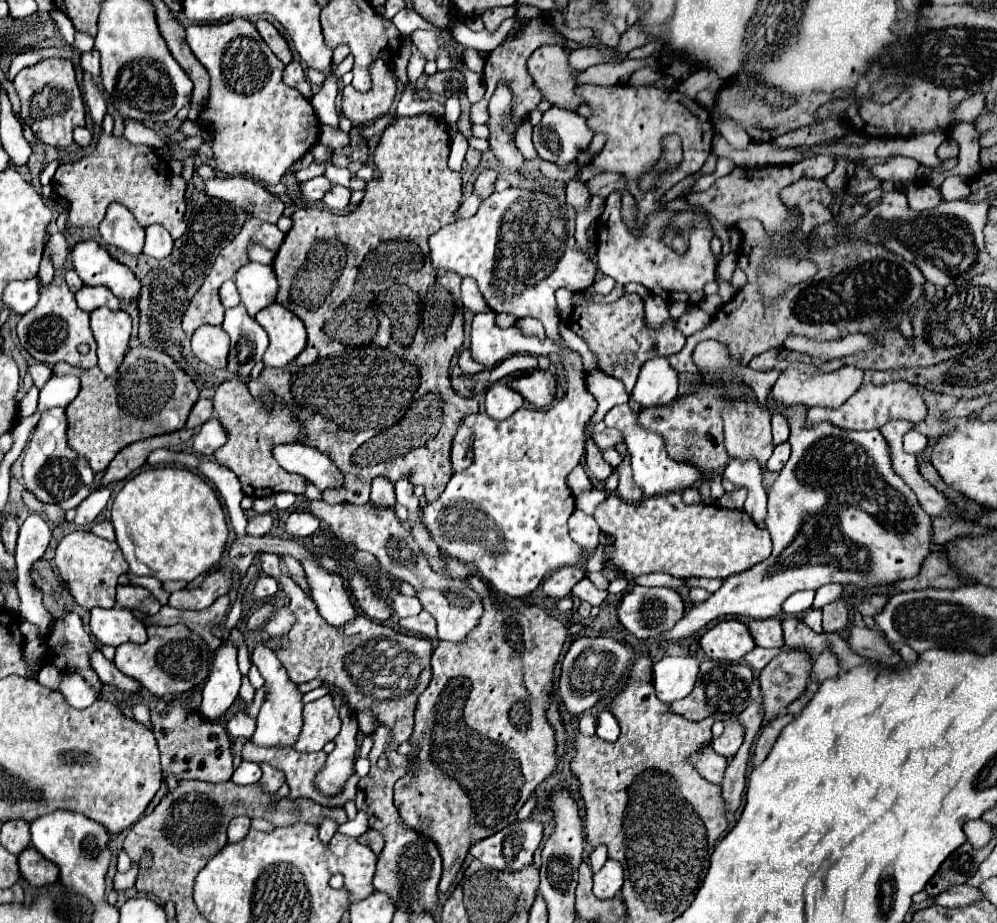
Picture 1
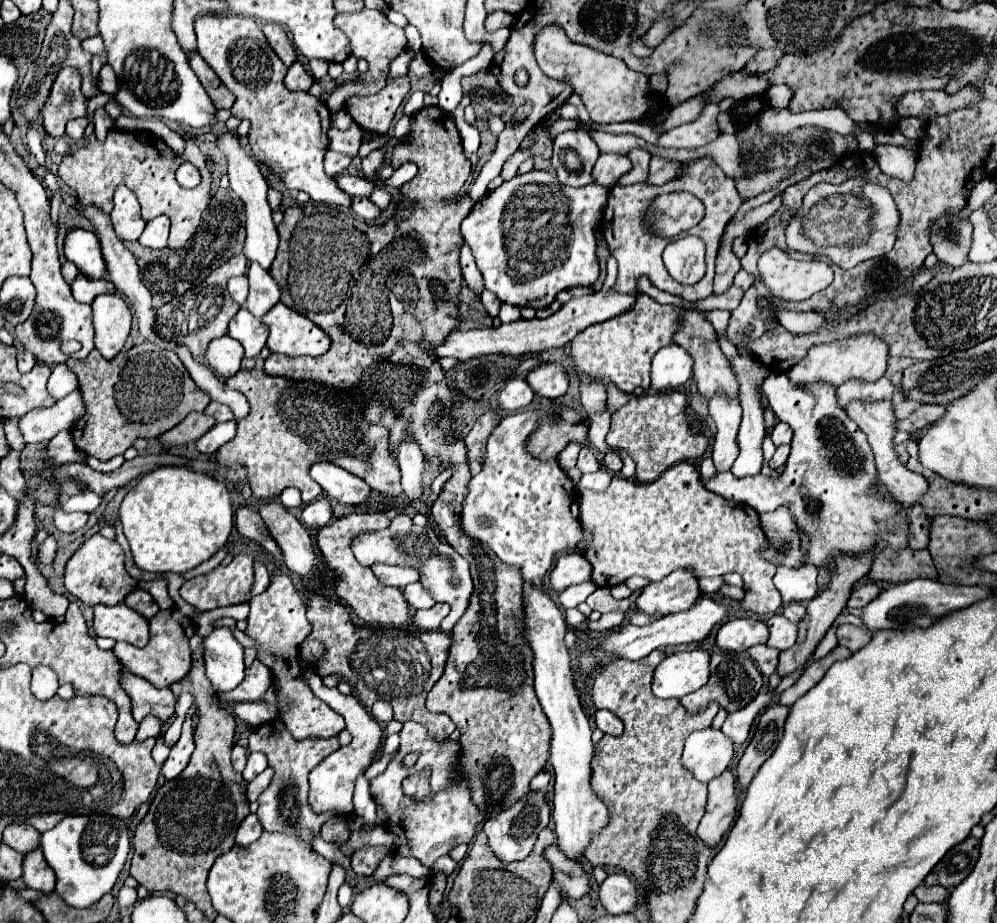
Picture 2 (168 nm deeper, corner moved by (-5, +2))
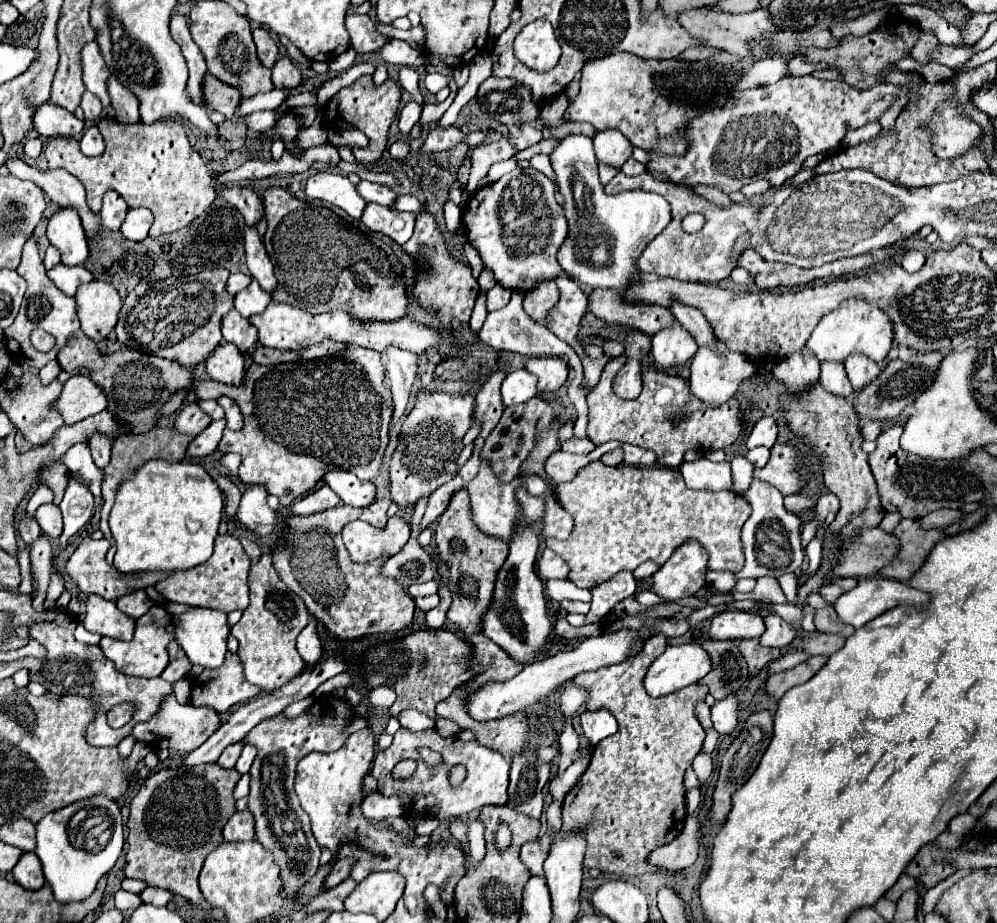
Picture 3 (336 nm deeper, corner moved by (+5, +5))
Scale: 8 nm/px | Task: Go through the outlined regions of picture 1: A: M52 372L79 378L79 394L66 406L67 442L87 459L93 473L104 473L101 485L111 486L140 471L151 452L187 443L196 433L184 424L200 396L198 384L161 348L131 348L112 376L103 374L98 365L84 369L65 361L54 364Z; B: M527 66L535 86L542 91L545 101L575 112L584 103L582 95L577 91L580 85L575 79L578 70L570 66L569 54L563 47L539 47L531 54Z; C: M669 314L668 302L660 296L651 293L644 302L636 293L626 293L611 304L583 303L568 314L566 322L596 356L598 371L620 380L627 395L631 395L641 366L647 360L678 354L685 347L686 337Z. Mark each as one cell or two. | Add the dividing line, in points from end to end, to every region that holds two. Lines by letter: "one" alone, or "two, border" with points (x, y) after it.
A: two, border (184, 427), (169, 433), (153, 435), (133, 441), (112, 458), (104, 472)
B: one
C: two, border (644, 302), (645, 322), (650, 326), (658, 326), (667, 320), (672, 320)

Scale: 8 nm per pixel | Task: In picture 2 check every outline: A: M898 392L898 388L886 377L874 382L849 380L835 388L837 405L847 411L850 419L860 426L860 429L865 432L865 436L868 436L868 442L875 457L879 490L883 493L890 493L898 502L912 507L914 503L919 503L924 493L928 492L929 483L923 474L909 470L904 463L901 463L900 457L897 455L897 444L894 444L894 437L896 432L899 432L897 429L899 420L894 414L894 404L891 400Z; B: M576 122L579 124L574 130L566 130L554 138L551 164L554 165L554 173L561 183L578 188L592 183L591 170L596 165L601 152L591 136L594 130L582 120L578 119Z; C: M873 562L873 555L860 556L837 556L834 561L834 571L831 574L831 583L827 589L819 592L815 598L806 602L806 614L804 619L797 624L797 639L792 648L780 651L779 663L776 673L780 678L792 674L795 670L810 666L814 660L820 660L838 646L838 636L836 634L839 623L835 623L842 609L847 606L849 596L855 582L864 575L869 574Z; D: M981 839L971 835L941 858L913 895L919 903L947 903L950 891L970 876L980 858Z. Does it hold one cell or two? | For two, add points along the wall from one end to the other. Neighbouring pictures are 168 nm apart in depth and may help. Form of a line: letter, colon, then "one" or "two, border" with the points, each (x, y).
A: two, border (890, 401), (888, 399), (871, 402), (855, 400), (846, 407), (847, 410)
B: one
C: two, border (834, 622), (819, 640), (813, 653), (807, 660), (808, 665)
D: two, border (923, 883), (927, 885), (939, 884), (949, 891)

